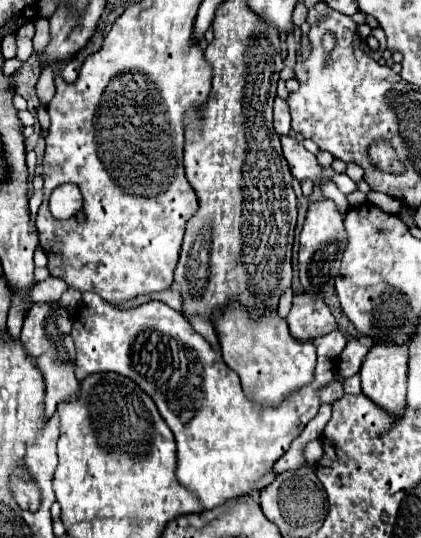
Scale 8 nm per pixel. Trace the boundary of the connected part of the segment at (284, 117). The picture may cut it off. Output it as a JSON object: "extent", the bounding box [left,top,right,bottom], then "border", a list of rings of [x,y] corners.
{"extent":[274,98,290,136],"border":[[[276,98],[276,102],[274,102],[274,128],[282,136],[290,134],[290,112],[288,112],[288,104],[284,100],[280,100],[280,98]]]}

